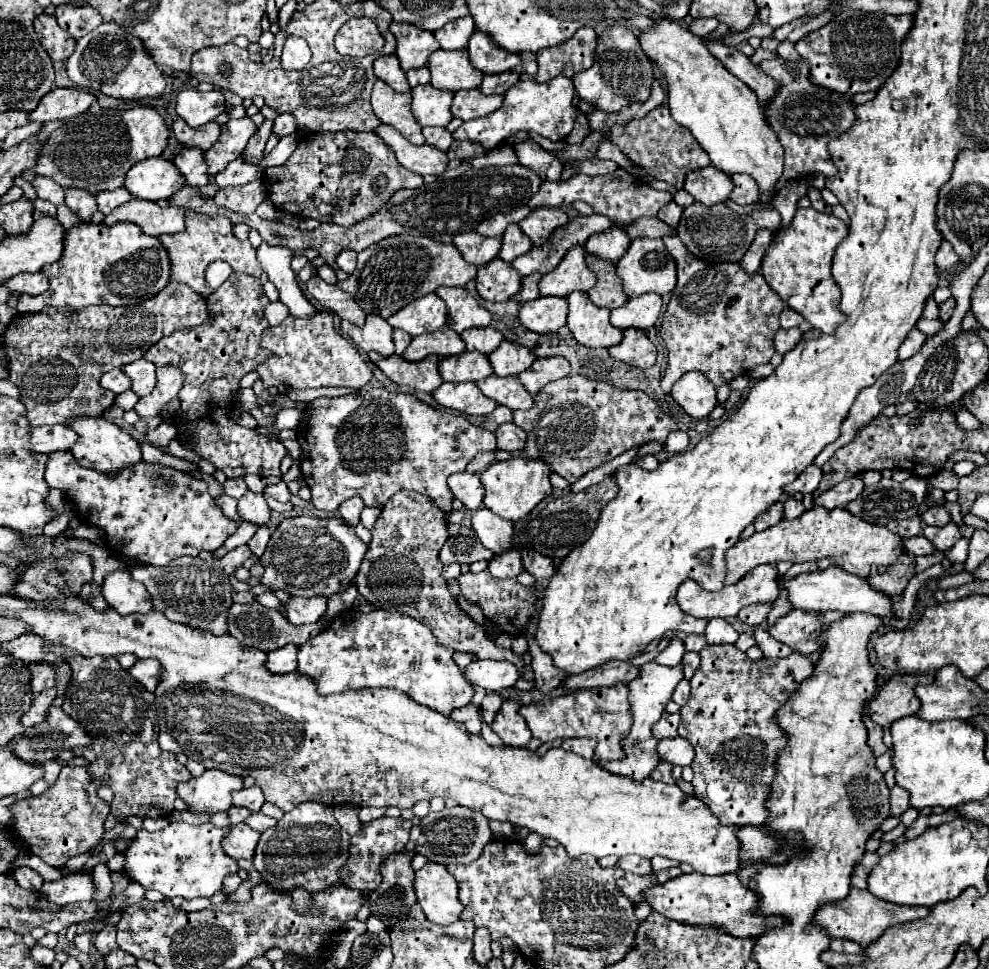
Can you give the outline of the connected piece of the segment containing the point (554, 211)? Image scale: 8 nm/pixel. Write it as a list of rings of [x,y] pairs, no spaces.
[[[536,208],[524,222],[520,222],[522,232],[534,242],[534,246],[540,246],[556,228],[564,226],[568,222],[566,212],[560,208]]]

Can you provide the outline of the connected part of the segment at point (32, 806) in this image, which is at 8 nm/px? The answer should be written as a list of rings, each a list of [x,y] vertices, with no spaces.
[[[64,766],[58,780],[54,782],[54,786],[50,786],[44,794],[34,796],[30,800],[14,802],[12,806],[8,806],[8,810],[12,812],[12,828],[10,830],[22,844],[26,844],[28,848],[34,850],[34,856],[40,856],[46,864],[60,868],[66,864],[68,858],[72,858],[76,854],[86,854],[104,836],[104,822],[110,814],[110,806],[102,798],[98,798],[98,794],[96,794],[98,786],[100,786],[100,782],[84,766],[74,766],[74,768]]]

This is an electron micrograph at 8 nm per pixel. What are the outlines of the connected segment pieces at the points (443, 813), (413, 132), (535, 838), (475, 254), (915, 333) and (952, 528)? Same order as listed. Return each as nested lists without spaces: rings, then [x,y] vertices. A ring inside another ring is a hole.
[[[454,806],[444,808],[440,812],[430,812],[420,820],[422,834],[416,842],[416,852],[424,854],[430,862],[438,862],[444,866],[450,864],[472,864],[476,858],[480,858],[484,846],[492,842],[494,832],[490,830],[490,820],[480,814],[480,810],[468,810],[466,806]]]
[[[382,80],[374,84],[372,108],[376,116],[384,124],[390,124],[396,130],[400,130],[400,134],[404,134],[404,138],[408,138],[412,144],[424,144],[424,136],[420,132],[422,128],[410,112],[410,100],[412,100],[410,92],[398,94]]]
[[[530,832],[520,844],[524,846],[524,850],[526,850],[528,854],[536,854],[536,852],[540,852],[540,848],[542,848],[542,838],[540,838],[540,834],[532,834],[532,832]]]
[[[472,230],[472,232],[464,232],[464,234],[456,234],[454,246],[460,250],[460,254],[464,256],[466,262],[480,268],[498,256],[502,240],[488,238],[488,236],[478,234],[476,230]]]
[[[912,330],[906,338],[906,342],[898,350],[898,360],[906,360],[908,356],[914,356],[922,348],[924,340],[926,340],[926,336],[920,330]]]
[[[948,522],[946,526],[940,526],[940,528],[936,528],[936,526],[926,526],[922,534],[924,534],[924,536],[936,546],[936,550],[940,550],[940,552],[952,548],[952,546],[962,538],[962,532],[960,532],[960,528],[958,528],[956,522]]]

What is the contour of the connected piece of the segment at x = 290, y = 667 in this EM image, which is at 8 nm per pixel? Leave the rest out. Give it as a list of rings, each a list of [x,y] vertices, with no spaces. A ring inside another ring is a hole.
[[[284,646],[282,650],[272,650],[268,652],[268,660],[266,660],[266,668],[270,672],[276,672],[276,674],[286,674],[286,672],[294,672],[296,670],[296,652],[298,652],[298,646]]]

